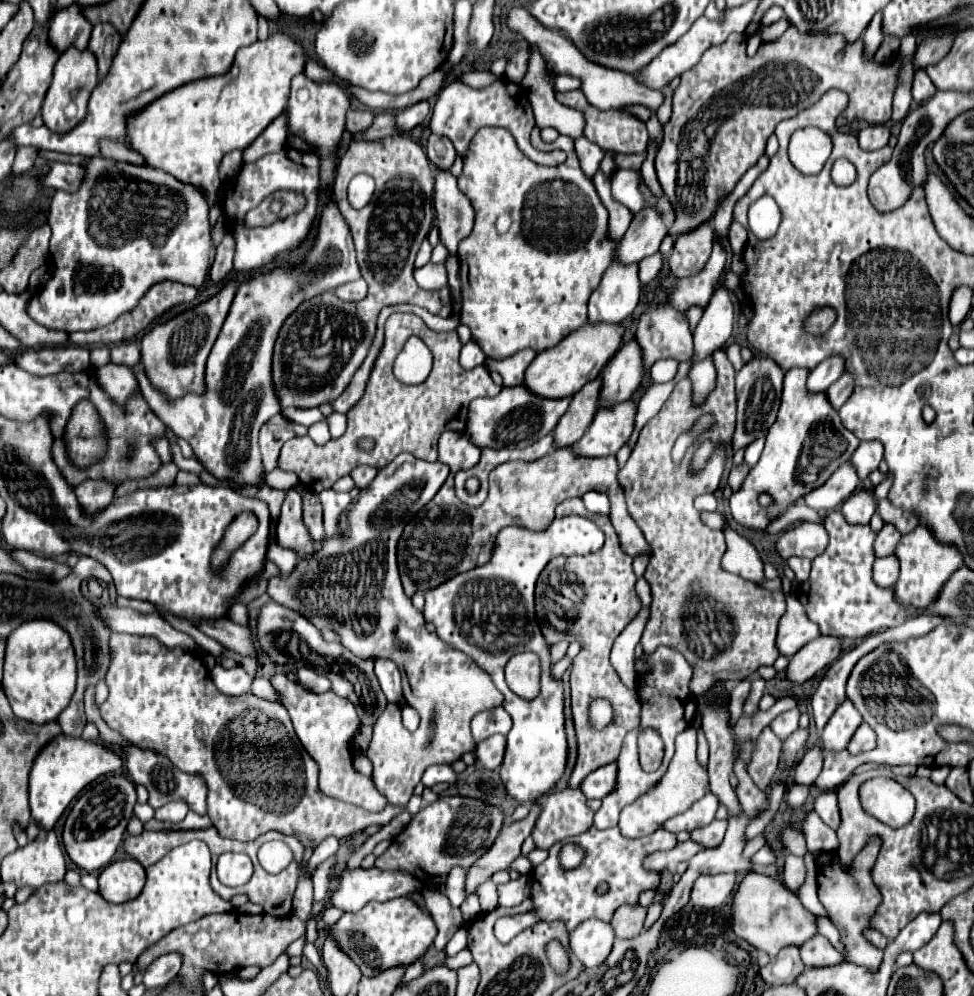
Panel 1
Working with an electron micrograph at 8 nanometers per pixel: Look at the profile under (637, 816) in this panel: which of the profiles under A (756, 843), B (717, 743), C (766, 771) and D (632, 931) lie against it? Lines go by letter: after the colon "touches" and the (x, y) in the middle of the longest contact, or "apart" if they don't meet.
A: apart
B: touches (707, 778)
C: apart
D: apart

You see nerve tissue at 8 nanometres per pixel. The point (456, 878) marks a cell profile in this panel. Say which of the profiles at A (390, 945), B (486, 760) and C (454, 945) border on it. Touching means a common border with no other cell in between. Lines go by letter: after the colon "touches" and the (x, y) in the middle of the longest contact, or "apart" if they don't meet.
A: apart
B: apart
C: apart

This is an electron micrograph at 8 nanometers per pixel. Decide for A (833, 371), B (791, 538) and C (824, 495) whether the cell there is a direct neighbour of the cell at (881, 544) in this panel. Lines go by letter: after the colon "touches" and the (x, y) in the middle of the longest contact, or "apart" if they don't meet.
A: apart
B: apart
C: apart

